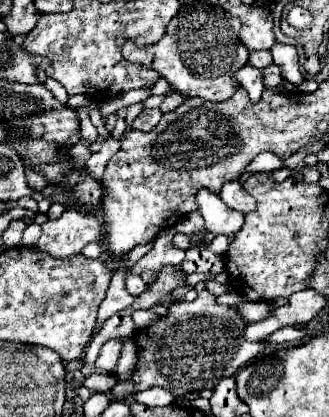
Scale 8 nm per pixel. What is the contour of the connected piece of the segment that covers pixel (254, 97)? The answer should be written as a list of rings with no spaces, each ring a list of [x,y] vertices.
[[[244,65],[240,71],[236,71],[234,75],[236,83],[242,85],[248,95],[250,95],[250,101],[256,103],[260,97],[262,97],[262,91],[264,91],[264,79],[260,75],[260,69],[252,67],[252,65]]]

